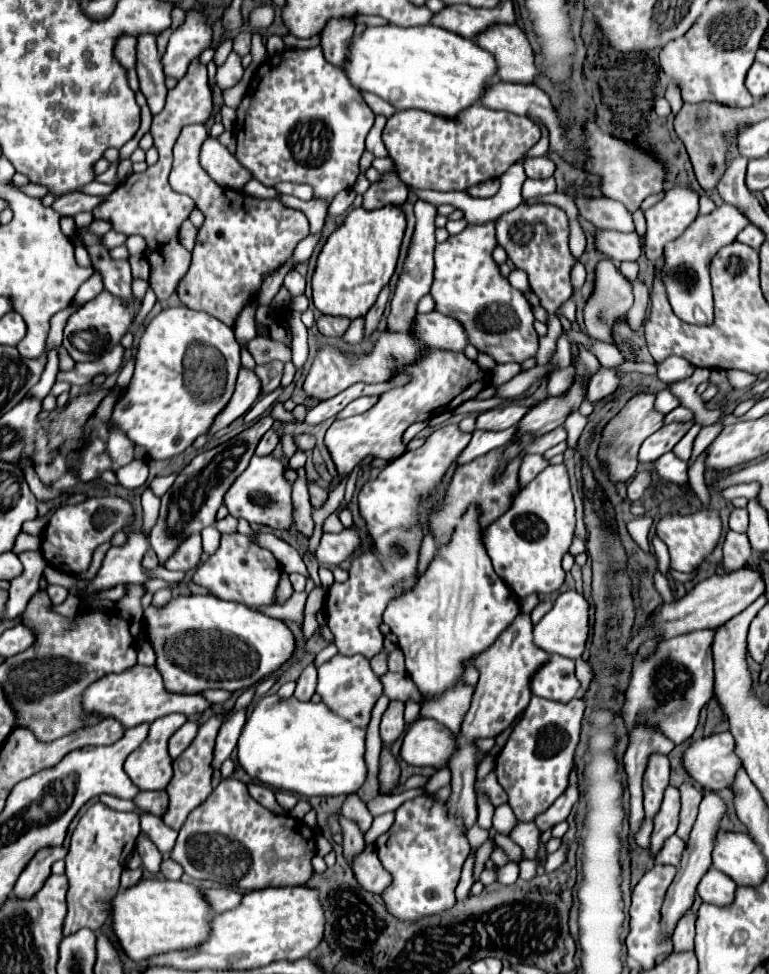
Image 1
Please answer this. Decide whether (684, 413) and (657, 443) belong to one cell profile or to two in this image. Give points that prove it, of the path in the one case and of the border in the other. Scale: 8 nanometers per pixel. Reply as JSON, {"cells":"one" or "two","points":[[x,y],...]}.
{"cells":"two","points":[[665,423],[691,422],[693,424]]}

